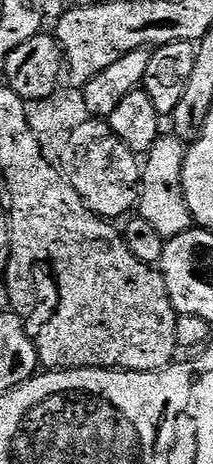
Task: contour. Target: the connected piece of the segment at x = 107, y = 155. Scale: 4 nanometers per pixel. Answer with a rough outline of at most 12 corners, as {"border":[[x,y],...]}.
{"border":[[105,120],[62,143],[58,168],[116,221],[137,204],[139,158]]}

